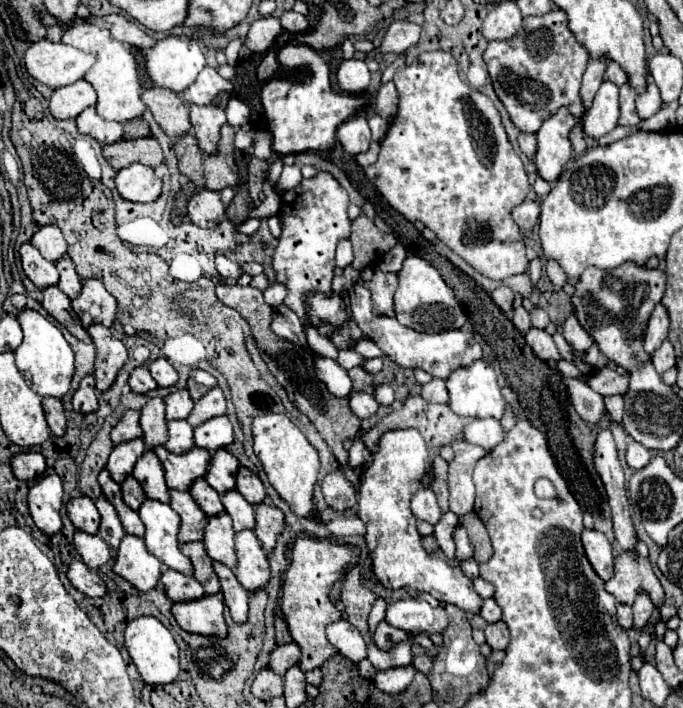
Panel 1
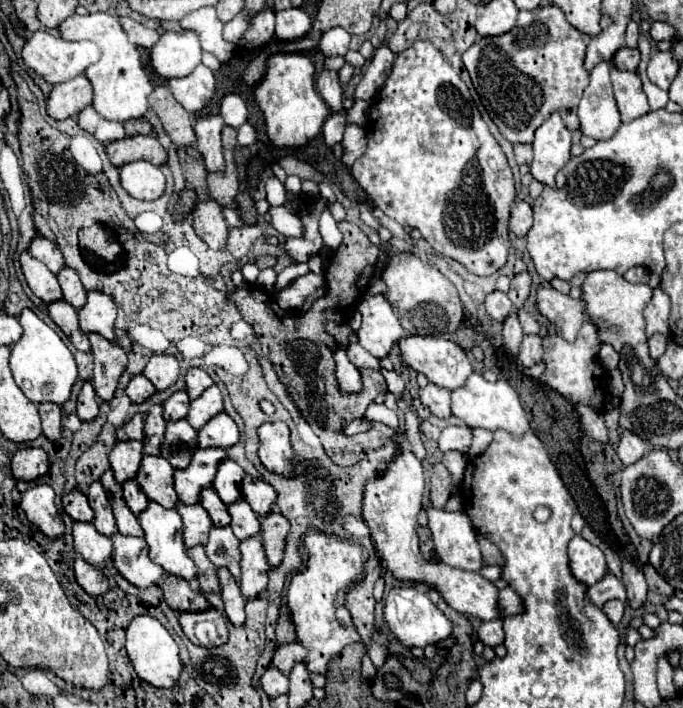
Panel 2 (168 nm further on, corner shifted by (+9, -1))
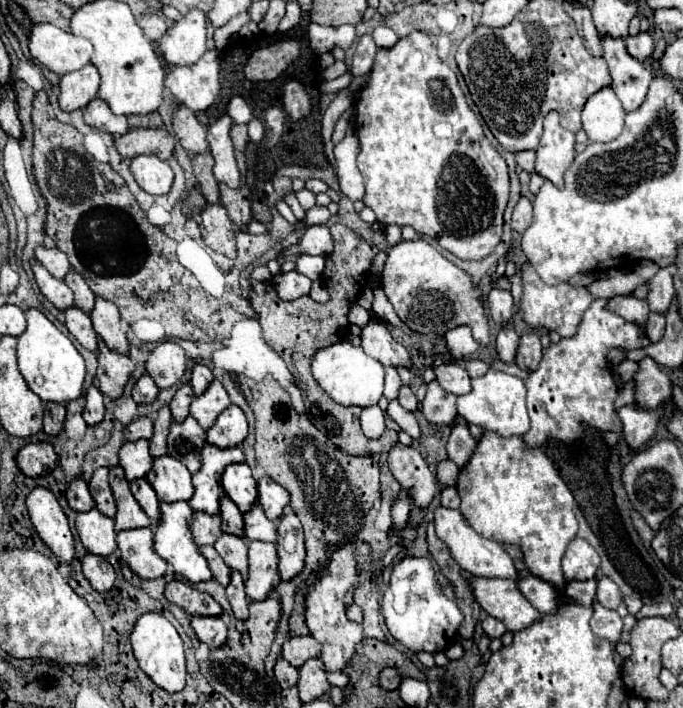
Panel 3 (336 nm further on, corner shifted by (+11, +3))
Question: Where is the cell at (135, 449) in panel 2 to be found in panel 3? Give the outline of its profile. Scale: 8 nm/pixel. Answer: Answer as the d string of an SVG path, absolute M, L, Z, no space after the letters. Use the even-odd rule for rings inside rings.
M127 441L119 449L119 465L125 471L127 481L145 477L147 471L151 469L153 457L149 455L149 441Z

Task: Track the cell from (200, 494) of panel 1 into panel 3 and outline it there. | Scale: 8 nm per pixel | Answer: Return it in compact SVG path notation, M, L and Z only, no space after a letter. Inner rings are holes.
M221 497L221 529L223 533L233 533L233 535L243 535L243 515L237 509L237 505L229 497Z

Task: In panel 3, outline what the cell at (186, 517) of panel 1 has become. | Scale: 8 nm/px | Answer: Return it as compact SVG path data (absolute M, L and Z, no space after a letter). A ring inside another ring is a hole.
M195 511L193 521L191 521L191 533L193 533L195 545L199 545L199 547L201 545L213 545L215 539L223 533L219 515L209 515L209 513Z

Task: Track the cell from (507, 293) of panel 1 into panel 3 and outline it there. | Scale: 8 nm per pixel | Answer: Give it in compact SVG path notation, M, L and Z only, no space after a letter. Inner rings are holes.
M491 289L487 295L487 303L489 303L489 313L493 317L495 323L505 325L511 315L513 315L513 297L509 291L501 291L501 289Z

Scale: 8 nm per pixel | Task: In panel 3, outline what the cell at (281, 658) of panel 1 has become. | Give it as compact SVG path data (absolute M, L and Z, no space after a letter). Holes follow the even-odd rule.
M311 635L291 637L283 643L281 649L281 657L285 657L293 667L301 667L307 659L317 657L319 653L321 653L321 645Z

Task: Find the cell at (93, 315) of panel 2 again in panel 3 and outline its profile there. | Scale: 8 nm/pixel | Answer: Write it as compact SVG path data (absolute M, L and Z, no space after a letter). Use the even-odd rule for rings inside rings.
M97 297L93 311L89 313L91 323L95 333L107 343L109 349L117 351L117 353L127 353L129 351L129 343L127 337L121 329L121 321L119 321L119 309L117 305L113 305L111 301L105 301L101 297Z

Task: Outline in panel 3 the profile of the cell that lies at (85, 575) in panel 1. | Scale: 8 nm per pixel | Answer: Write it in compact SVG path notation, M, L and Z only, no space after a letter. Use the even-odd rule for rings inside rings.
M91 553L85 555L81 561L81 569L95 591L101 591L101 593L109 591L115 583L115 571L103 557L97 557Z

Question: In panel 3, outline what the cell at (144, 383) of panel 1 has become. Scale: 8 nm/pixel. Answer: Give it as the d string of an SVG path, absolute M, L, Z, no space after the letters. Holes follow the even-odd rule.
M143 373L133 387L133 401L139 403L139 405L141 403L151 403L157 397L157 393L159 393L159 389L157 389L155 381L147 373Z

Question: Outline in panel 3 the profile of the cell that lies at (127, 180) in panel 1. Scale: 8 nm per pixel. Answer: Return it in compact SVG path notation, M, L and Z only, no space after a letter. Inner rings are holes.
M139 155L131 161L131 173L141 189L151 195L165 195L173 185L173 171L167 161L155 155Z

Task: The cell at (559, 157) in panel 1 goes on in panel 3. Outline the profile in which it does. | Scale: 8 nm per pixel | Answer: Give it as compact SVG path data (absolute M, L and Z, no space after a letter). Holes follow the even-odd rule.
M551 111L545 117L543 135L535 153L537 153L535 171L543 179L551 181L561 189L563 173L573 163L575 157L575 135L561 127L557 111Z

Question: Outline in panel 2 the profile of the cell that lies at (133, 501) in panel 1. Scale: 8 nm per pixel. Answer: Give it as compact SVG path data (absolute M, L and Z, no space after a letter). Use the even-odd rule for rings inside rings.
M135 479L123 483L123 495L125 495L125 501L127 501L129 509L131 509L135 515L143 513L143 511L147 509L147 505L149 505L147 495L143 493L143 489L139 487L139 483L137 483Z

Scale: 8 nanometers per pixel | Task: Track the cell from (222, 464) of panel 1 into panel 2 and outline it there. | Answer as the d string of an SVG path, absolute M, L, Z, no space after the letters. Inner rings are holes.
M225 459L223 465L219 465L213 489L223 499L225 505L233 505L241 499L241 481L245 477L245 471L231 459Z

